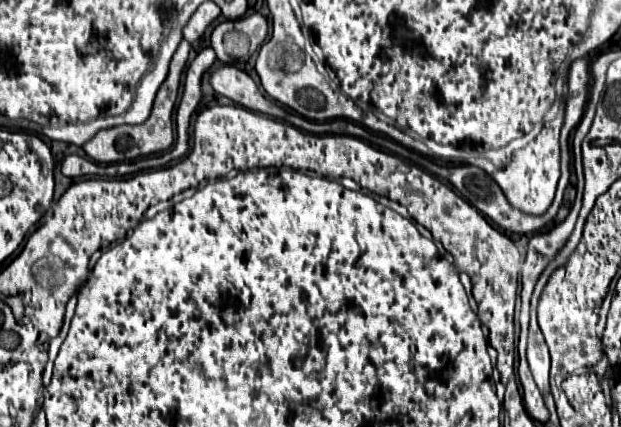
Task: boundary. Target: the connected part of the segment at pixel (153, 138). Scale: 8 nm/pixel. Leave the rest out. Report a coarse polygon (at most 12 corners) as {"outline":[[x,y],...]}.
{"outline":[[181,40],[149,120],[97,132],[83,150],[129,162],[173,144],[171,114],[191,44]]}

